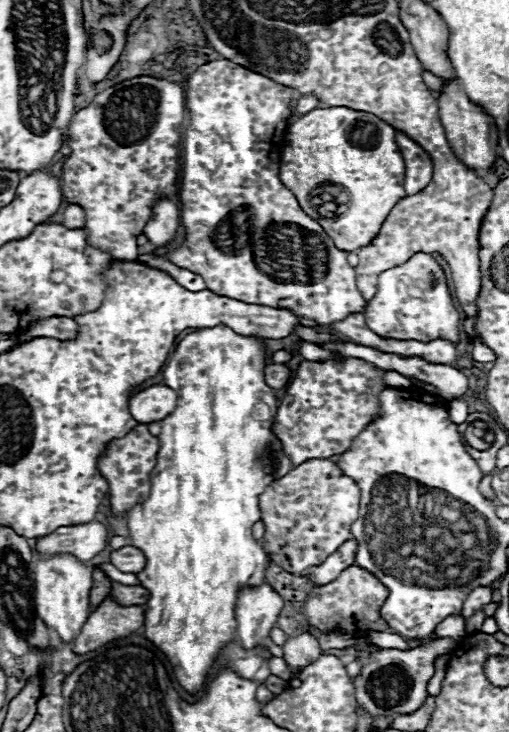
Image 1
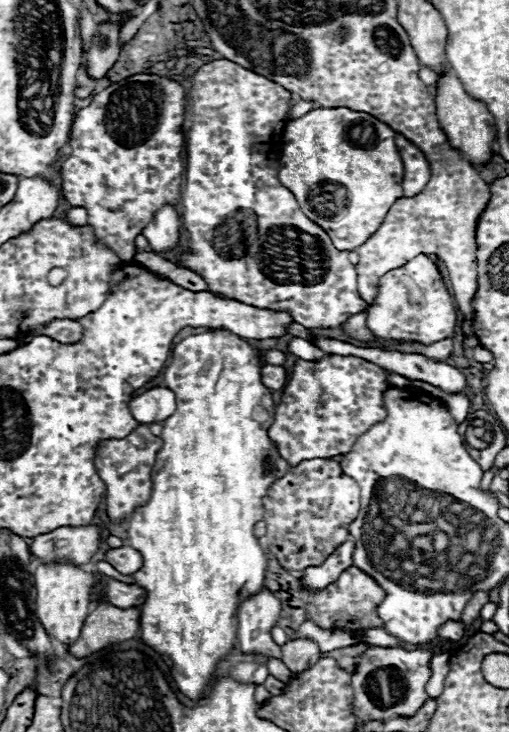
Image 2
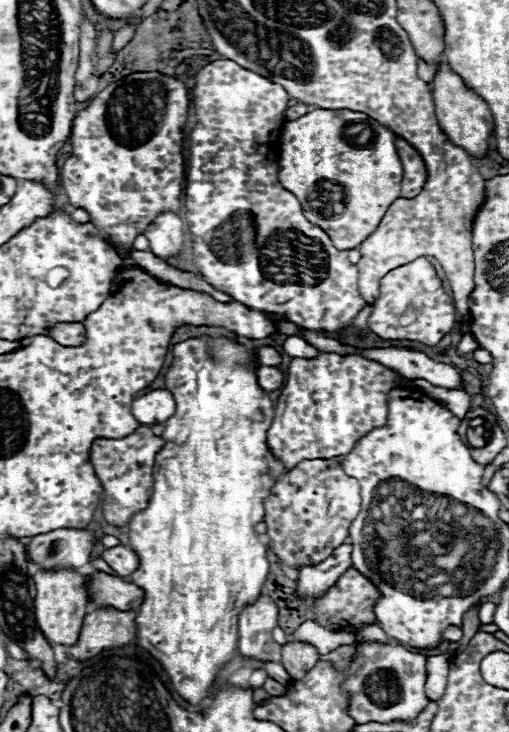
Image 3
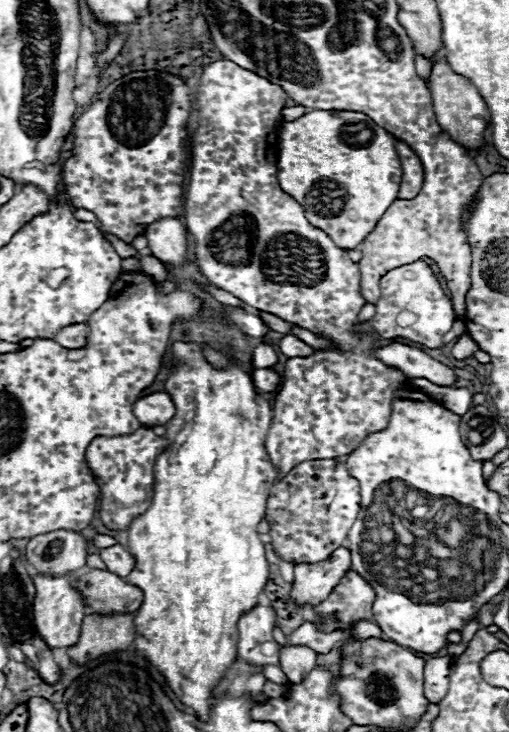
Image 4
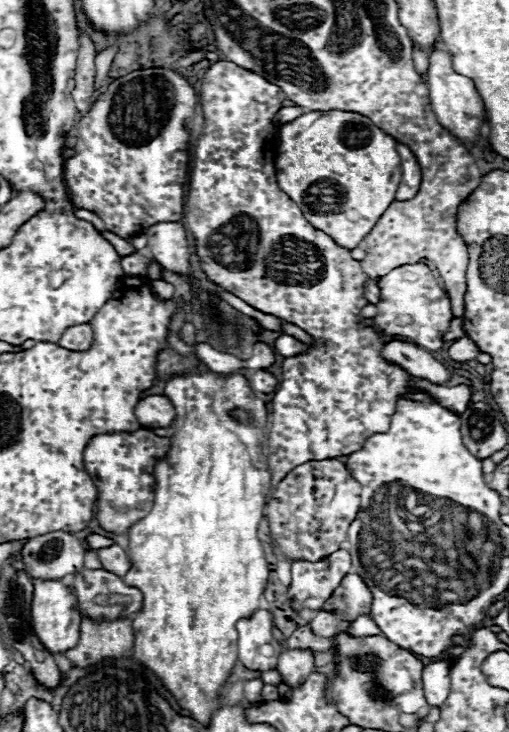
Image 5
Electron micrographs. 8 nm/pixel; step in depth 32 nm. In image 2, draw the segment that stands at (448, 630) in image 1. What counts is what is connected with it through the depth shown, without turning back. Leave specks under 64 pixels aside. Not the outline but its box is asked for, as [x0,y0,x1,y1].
[440,622,464,640]

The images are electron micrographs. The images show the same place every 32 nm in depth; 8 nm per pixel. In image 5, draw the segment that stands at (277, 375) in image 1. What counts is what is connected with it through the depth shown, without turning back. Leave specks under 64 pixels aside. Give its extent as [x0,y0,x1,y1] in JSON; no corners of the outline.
[248,370,278,394]

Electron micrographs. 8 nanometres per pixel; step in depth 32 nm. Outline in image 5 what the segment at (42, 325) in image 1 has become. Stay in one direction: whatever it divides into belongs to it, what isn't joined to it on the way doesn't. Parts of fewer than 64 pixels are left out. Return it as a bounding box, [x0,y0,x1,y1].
[60,324,92,352]

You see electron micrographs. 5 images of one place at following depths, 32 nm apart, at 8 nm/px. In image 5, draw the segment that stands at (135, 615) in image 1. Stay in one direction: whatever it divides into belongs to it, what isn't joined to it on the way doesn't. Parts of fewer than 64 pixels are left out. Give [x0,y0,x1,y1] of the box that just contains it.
[66,618,134,668]

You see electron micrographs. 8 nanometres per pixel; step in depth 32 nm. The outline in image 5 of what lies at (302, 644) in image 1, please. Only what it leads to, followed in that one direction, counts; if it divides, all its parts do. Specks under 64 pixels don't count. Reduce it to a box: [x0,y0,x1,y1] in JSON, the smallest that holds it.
[276,648,314,690]

